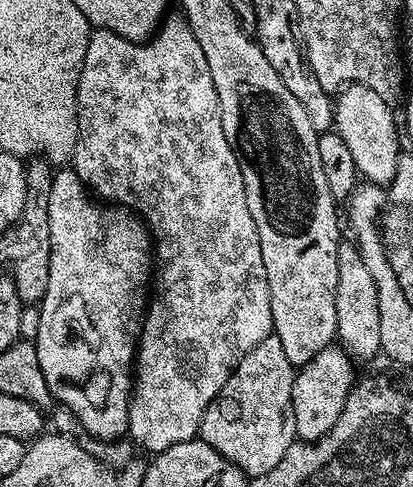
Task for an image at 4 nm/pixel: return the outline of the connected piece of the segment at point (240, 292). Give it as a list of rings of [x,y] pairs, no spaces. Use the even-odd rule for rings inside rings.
[[[171,17],[163,20],[162,26],[157,30],[151,39],[145,39],[143,43],[132,43],[128,39],[123,39],[121,35],[115,35],[113,31],[96,29],[89,34],[88,44],[86,45],[86,57],[82,61],[82,69],[80,70],[80,80],[78,81],[78,89],[76,90],[76,120],[80,126],[80,135],[76,139],[76,154],[72,156],[70,163],[74,168],[76,175],[88,188],[89,192],[95,193],[101,200],[107,201],[112,205],[127,207],[139,213],[145,224],[150,228],[151,234],[154,236],[154,290],[150,295],[150,302],[146,308],[144,317],[144,326],[138,336],[138,346],[136,349],[136,358],[134,360],[134,386],[132,394],[128,401],[128,429],[127,434],[139,446],[144,446],[148,453],[165,451],[170,449],[170,445],[178,445],[182,441],[190,441],[197,438],[200,430],[200,422],[206,413],[209,405],[216,400],[216,396],[226,385],[226,381],[235,373],[236,366],[242,361],[242,357],[246,357],[246,353],[250,353],[250,349],[254,349],[260,344],[267,335],[273,334],[272,314],[270,313],[270,289],[266,281],[266,265],[262,265],[262,245],[258,241],[258,229],[254,225],[254,217],[250,217],[250,205],[246,205],[246,185],[242,181],[242,169],[236,160],[234,149],[230,145],[230,141],[226,141],[226,133],[222,129],[222,109],[218,105],[218,89],[214,89],[214,77],[210,77],[210,65],[206,65],[206,53],[202,53],[202,45],[198,41],[198,37],[194,37],[194,33],[190,29],[187,18],[171,19]]]

